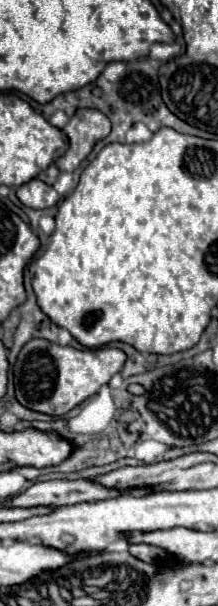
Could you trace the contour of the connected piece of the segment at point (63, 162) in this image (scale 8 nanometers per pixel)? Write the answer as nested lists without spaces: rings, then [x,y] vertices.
[[[79,109],[63,127],[63,133],[69,139],[69,149],[55,161],[55,165],[61,171],[73,173],[79,167],[79,163],[93,151],[95,143],[105,139],[109,131],[111,123],[101,111]]]

